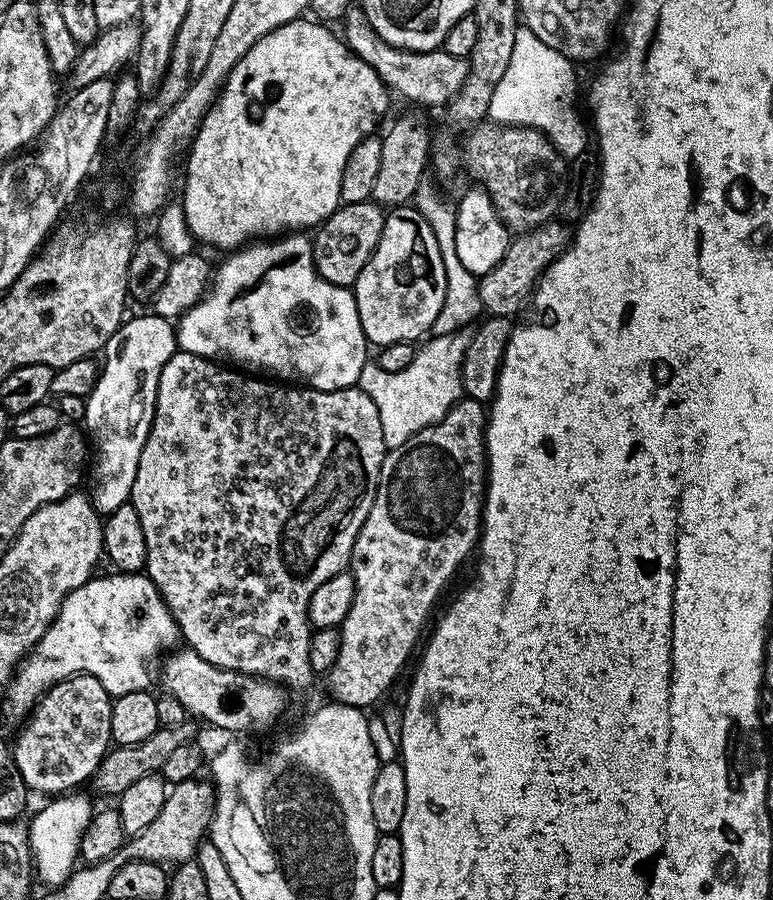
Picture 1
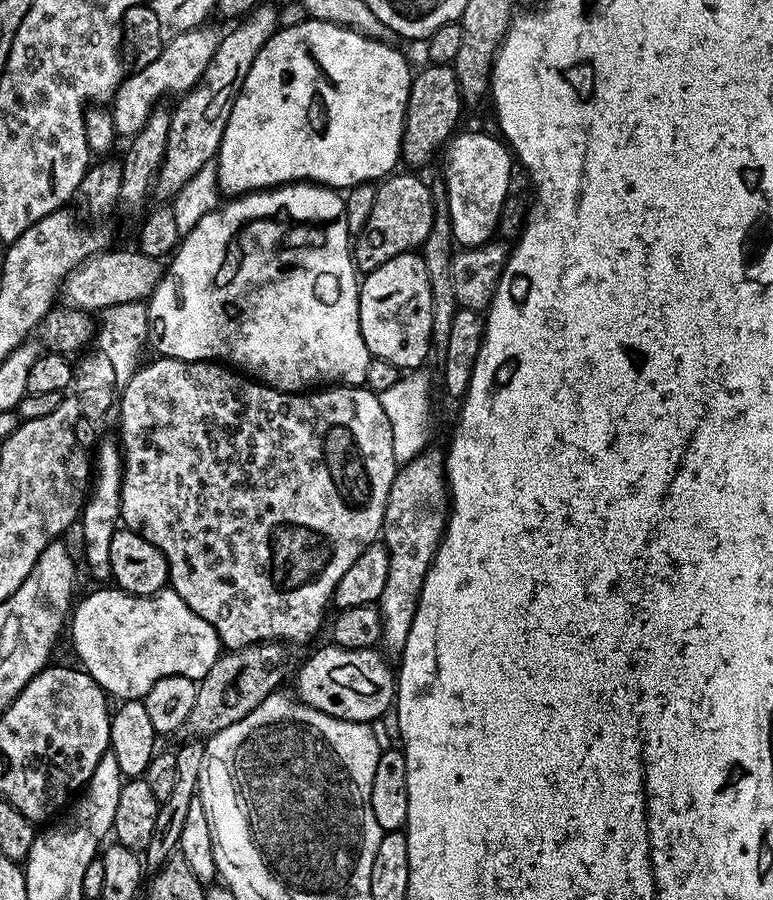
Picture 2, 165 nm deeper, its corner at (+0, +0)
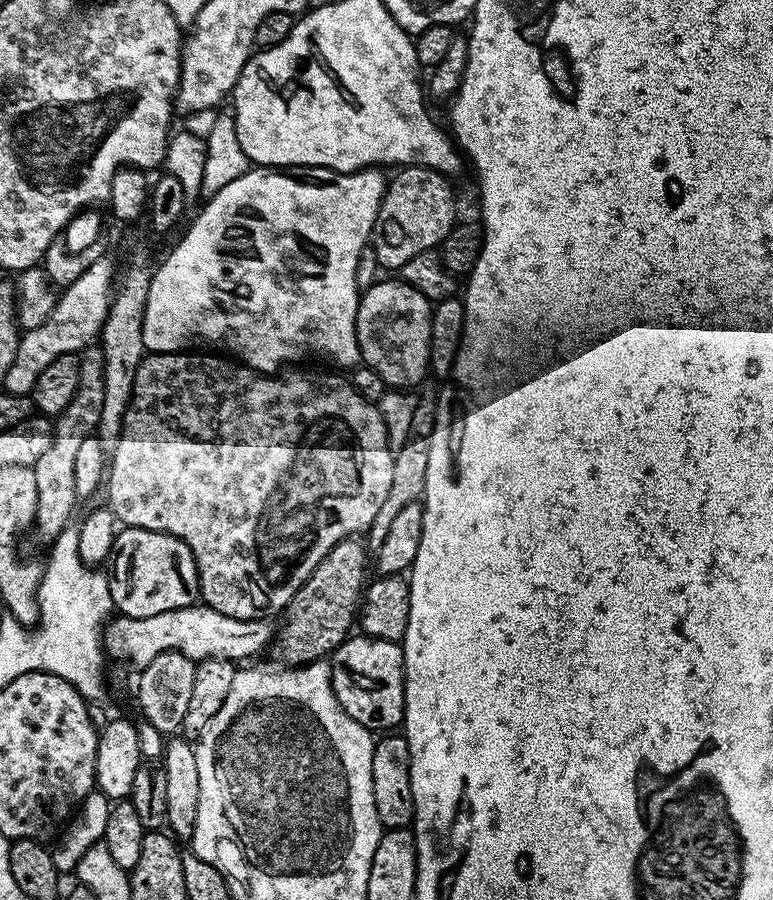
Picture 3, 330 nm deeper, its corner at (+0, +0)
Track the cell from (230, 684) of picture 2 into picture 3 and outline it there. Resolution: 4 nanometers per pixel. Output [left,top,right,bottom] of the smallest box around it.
[270,539,370,666]

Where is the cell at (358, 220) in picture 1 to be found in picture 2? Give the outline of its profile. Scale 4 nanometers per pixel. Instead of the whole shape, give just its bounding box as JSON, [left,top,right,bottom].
[351,171,437,273]

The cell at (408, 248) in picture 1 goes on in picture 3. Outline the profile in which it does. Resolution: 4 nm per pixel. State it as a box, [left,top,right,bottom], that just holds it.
[356,278,433,390]

